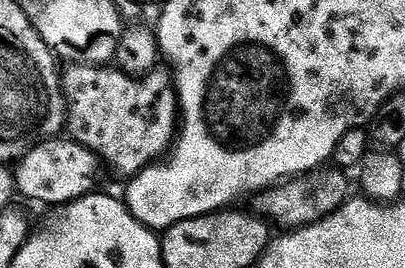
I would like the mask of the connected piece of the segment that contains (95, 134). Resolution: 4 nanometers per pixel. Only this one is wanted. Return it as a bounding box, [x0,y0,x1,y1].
[61,65,180,180]

